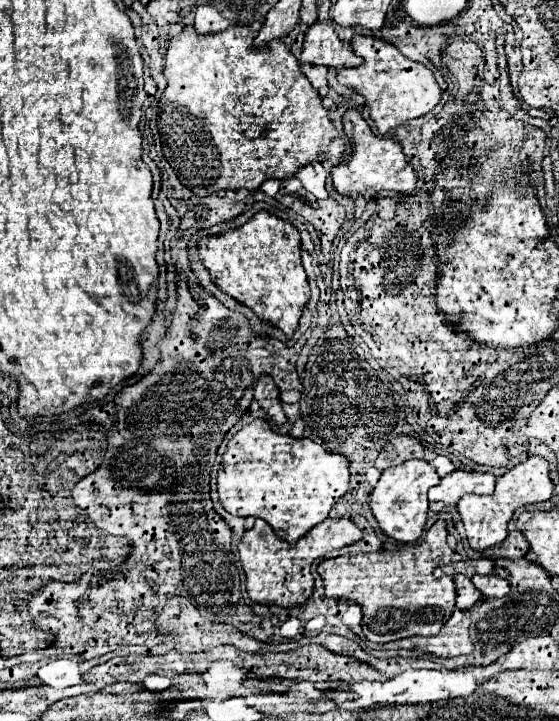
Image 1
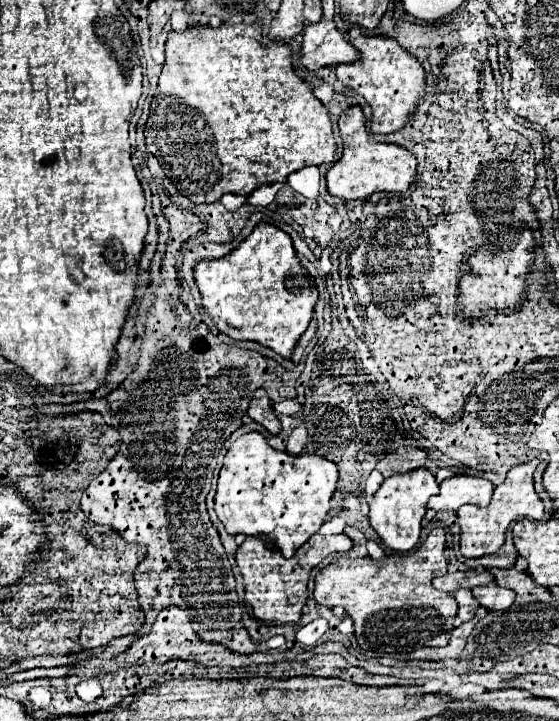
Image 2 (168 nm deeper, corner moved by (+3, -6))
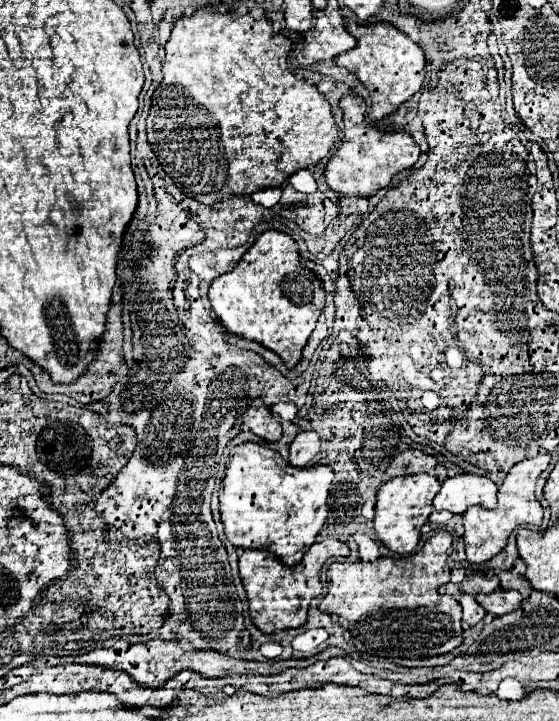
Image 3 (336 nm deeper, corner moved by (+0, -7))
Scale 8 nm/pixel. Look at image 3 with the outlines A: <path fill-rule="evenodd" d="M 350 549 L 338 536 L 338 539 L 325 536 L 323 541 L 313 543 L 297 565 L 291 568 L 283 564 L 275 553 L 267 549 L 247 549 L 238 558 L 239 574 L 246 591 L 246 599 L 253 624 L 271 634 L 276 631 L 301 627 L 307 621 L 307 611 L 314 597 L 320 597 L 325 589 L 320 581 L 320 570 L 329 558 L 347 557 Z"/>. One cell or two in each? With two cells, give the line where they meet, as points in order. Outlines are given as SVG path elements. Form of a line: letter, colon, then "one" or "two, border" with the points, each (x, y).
A: one

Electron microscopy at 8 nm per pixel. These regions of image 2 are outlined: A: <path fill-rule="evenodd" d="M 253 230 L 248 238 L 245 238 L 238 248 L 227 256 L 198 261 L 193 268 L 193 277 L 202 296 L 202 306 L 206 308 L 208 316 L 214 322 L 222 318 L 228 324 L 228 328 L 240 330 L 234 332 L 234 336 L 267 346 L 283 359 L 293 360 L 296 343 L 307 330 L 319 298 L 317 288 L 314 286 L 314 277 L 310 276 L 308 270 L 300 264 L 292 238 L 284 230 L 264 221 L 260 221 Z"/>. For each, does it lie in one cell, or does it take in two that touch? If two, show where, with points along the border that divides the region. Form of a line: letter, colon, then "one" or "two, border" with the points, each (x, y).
A: one

